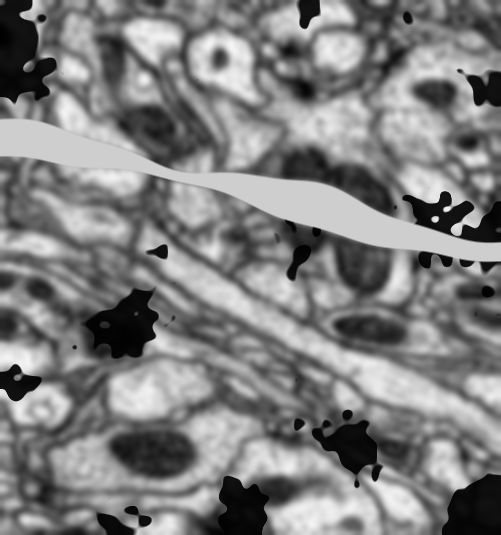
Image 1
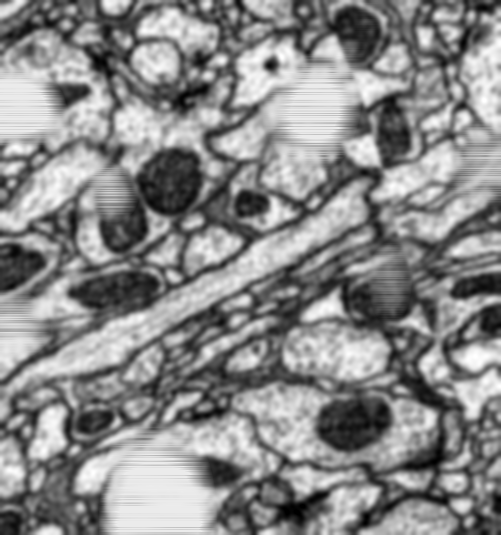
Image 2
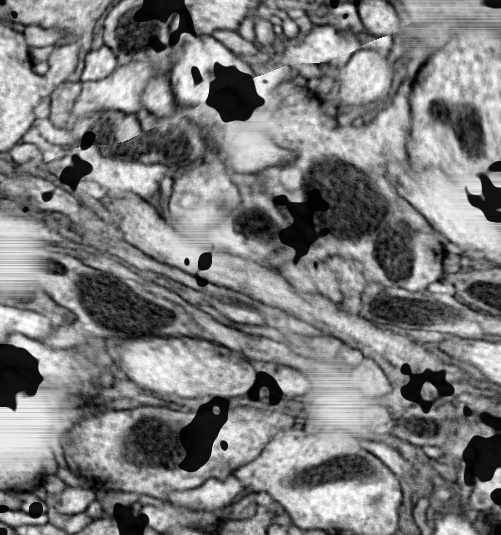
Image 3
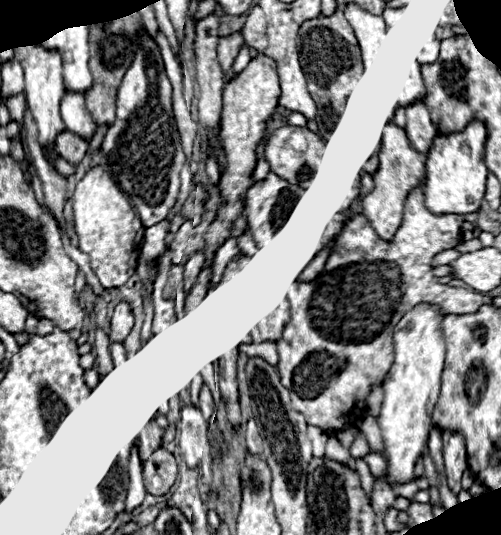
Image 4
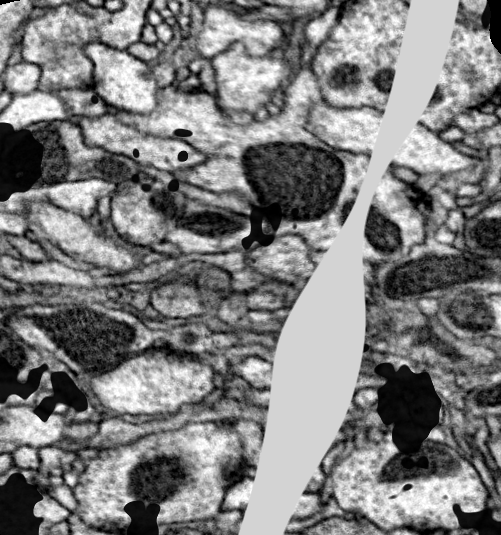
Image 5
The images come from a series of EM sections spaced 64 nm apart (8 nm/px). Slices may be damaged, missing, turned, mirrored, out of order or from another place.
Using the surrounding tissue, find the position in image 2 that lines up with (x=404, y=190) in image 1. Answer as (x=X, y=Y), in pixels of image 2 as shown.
(x=86, y=182)

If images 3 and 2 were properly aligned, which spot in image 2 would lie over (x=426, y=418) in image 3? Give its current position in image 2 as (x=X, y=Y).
(x=79, y=415)

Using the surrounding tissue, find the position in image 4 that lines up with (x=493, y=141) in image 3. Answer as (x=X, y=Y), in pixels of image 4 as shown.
(x=485, y=411)

